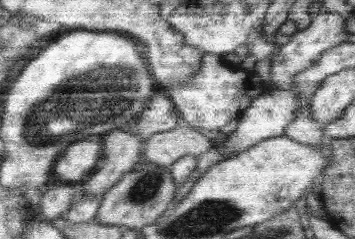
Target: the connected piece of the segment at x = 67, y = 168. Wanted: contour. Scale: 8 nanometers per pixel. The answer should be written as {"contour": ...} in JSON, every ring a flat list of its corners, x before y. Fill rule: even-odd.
{"contour":[[96,136,72,144,60,157,59,163,55,164,53,179,56,179,57,183,83,181,84,175,92,167,96,167,100,159,100,151,102,151,102,145]]}

